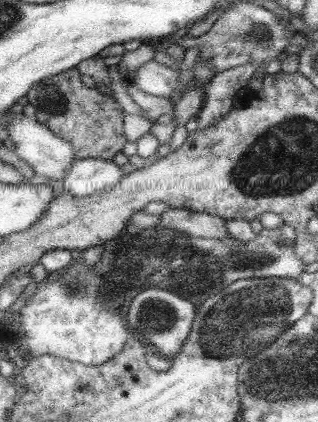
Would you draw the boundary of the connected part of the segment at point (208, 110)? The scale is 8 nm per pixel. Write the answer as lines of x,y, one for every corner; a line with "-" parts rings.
251,62
237,66
222,72
214,73
213,77
207,83
203,84
202,105
195,115
197,128
206,128
216,123
221,117
225,116
231,109
231,98
238,89
243,88
251,75
255,73
257,65

